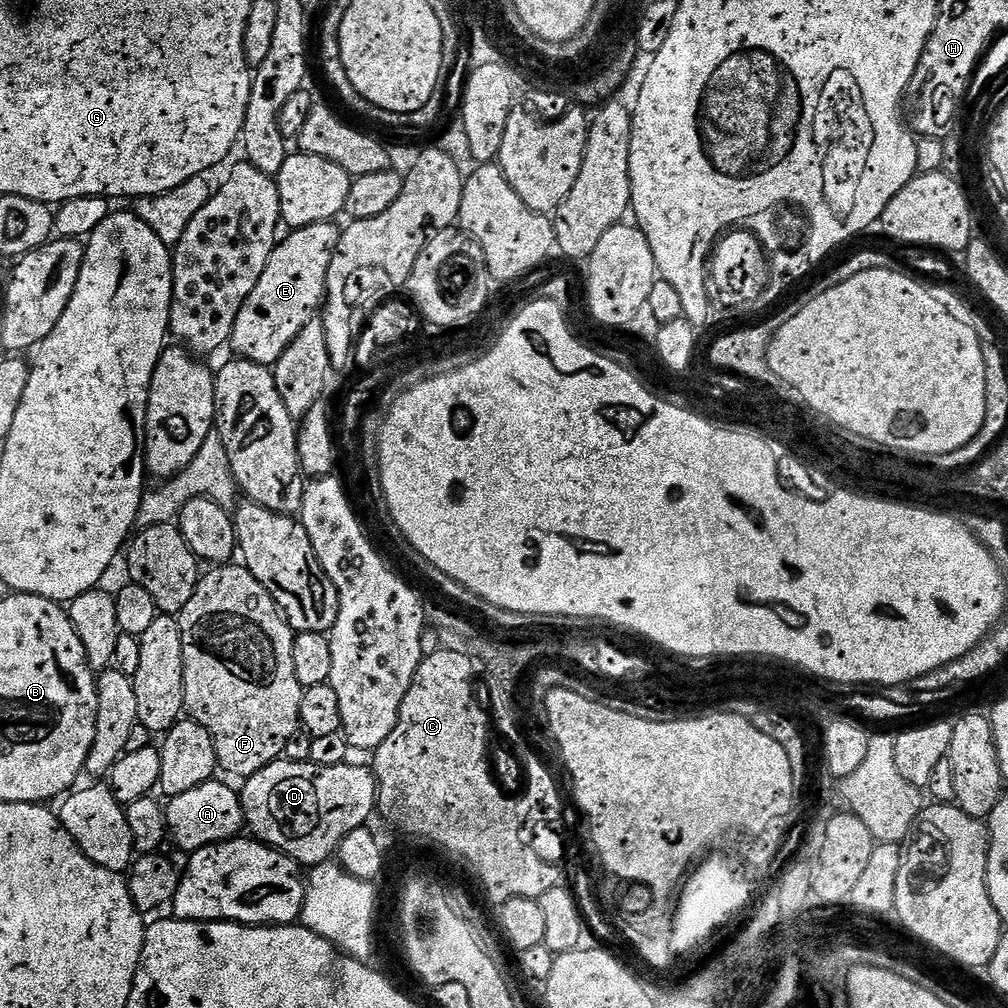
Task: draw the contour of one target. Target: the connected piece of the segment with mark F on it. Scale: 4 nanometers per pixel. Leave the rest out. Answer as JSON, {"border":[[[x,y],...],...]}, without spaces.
{"border":[[[236,562],[212,566],[196,581],[194,598],[178,613],[182,630],[182,662],[184,663],[184,710],[197,720],[214,738],[219,771],[247,778],[258,774],[267,764],[281,759],[286,742],[301,731],[300,707],[305,688],[294,674],[294,633],[280,613],[274,598]]]}

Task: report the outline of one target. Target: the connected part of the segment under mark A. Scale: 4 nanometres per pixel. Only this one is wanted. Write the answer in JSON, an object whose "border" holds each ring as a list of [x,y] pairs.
{"border":[[[220,778],[207,780],[202,786],[194,786],[194,790],[186,790],[186,794],[171,797],[167,801],[164,818],[168,823],[171,843],[176,843],[184,854],[191,854],[211,844],[239,837],[245,827],[239,791],[223,784]]]}

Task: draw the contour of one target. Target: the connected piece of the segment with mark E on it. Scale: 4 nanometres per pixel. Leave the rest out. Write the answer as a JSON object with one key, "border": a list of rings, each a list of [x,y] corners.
{"border":[[[332,222],[311,224],[289,231],[289,236],[285,240],[283,237],[277,243],[275,250],[270,254],[270,262],[266,262],[266,270],[262,270],[262,278],[258,278],[258,286],[250,290],[246,302],[242,302],[242,310],[238,310],[238,318],[234,318],[230,348],[236,351],[233,353],[239,359],[269,366],[276,364],[278,358],[282,358],[282,350],[286,350],[286,346],[290,346],[290,342],[298,336],[298,330],[317,319],[326,295],[324,287],[330,270],[332,252],[340,240],[341,229],[335,228],[336,226]]]}

